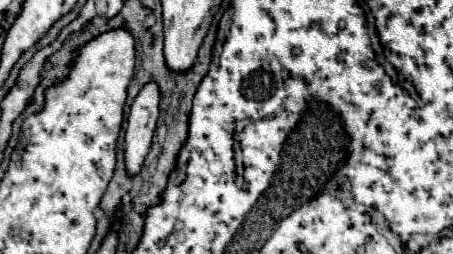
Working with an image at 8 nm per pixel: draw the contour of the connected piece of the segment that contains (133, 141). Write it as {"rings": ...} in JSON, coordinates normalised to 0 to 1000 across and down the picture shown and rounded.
{"rings":[[[340,319],[322,327],[305,382],[291,406],[278,508],[278,673],[300,689],[313,657],[313,634],[336,571],[336,524],[344,508],[353,413],[353,350]]]}

